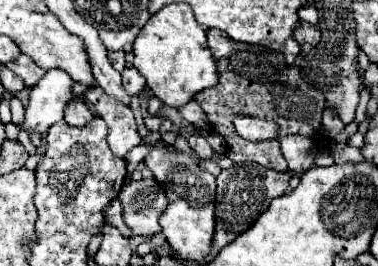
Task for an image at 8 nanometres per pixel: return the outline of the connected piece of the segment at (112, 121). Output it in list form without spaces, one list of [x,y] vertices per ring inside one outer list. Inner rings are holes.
[[[99,86],[87,88],[83,98],[93,104],[97,116],[101,116],[107,124],[107,144],[115,156],[123,158],[131,148],[139,146],[141,136],[137,132],[137,122],[133,118],[131,108],[121,106],[121,102],[113,102]]]

